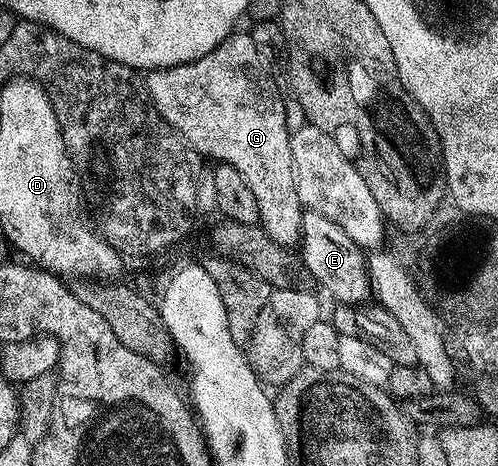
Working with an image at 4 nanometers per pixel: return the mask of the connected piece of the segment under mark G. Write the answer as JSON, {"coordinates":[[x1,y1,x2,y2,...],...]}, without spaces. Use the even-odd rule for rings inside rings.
{"coordinates":[[234,31,215,51,203,59,175,67,152,70,144,78,145,89,153,106,165,122,177,132,195,152,210,162,230,165,247,179,247,187,255,191,259,203,259,224,275,239,275,243,293,247,301,240,301,214,303,206,295,191,295,171,291,163,291,143,286,126,284,103,286,98,277,90,261,62,262,50,257,48,248,32]]}

